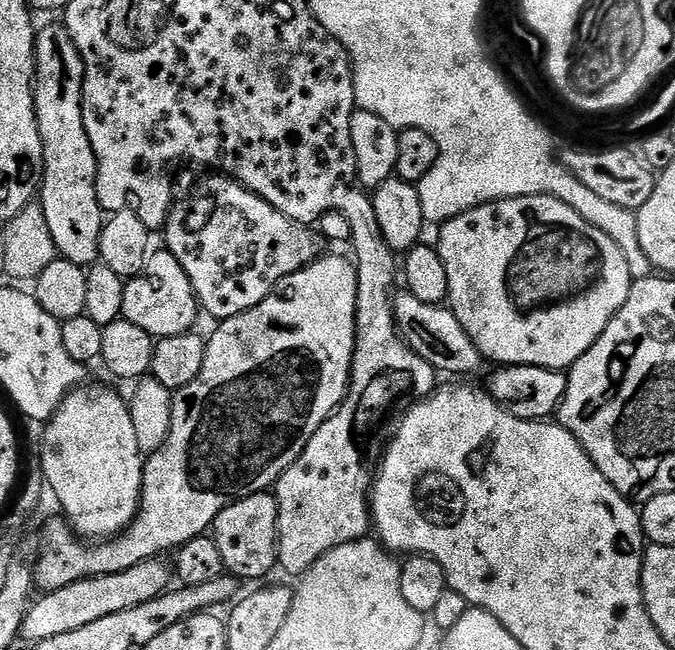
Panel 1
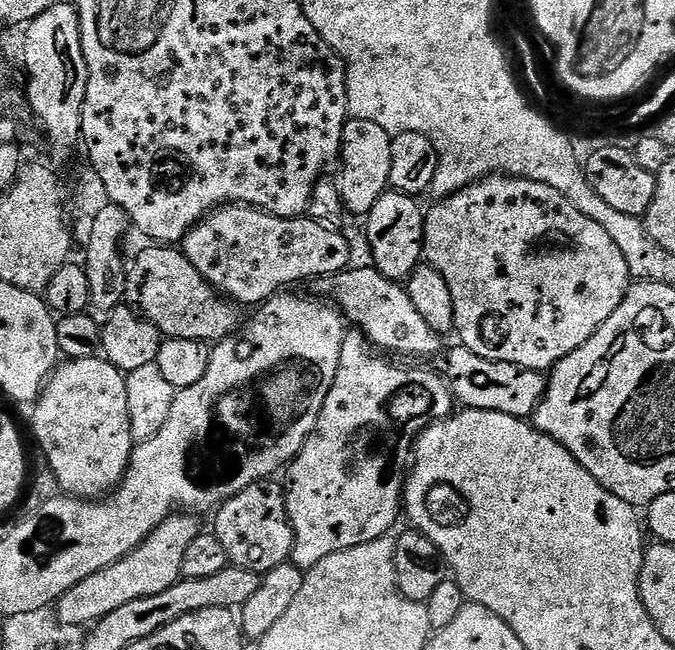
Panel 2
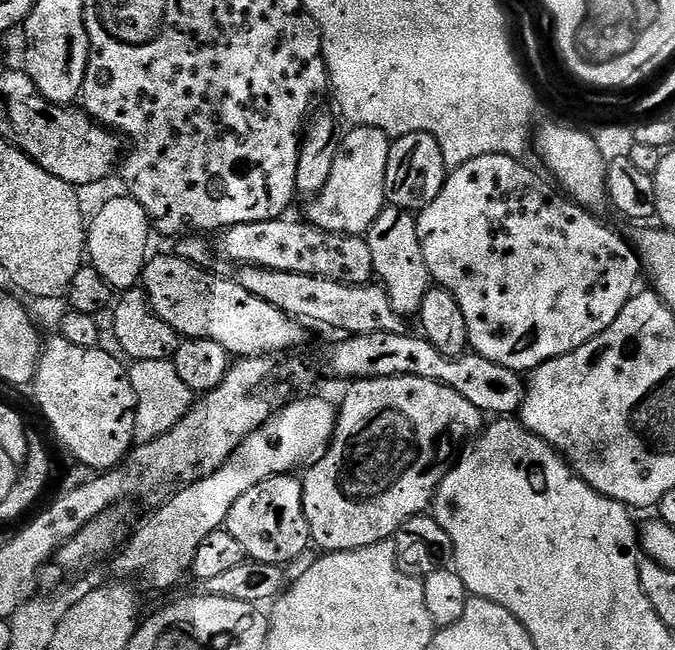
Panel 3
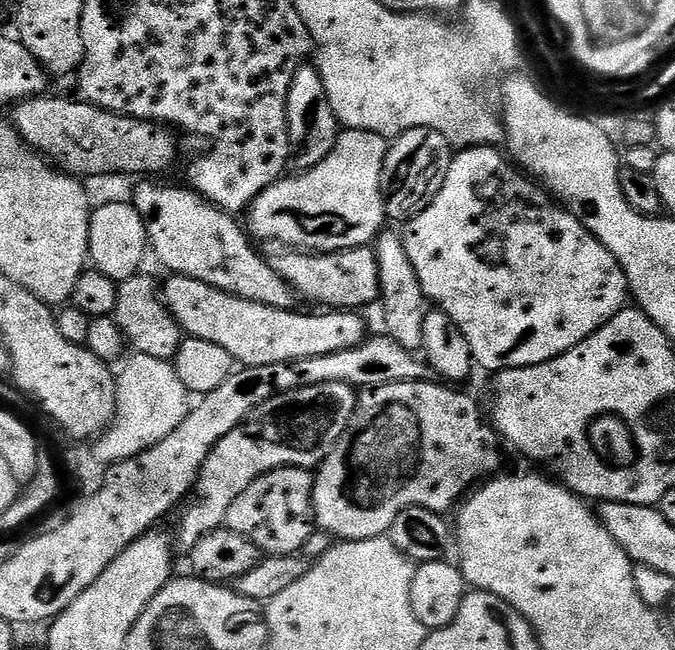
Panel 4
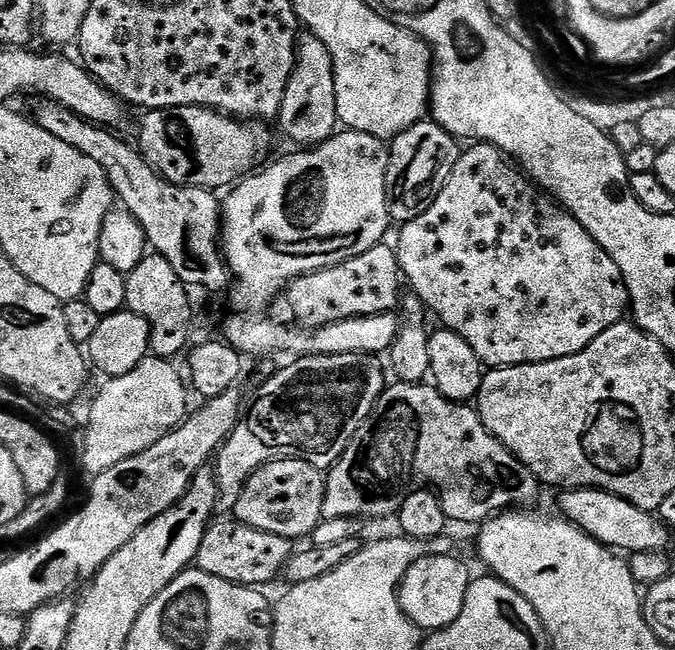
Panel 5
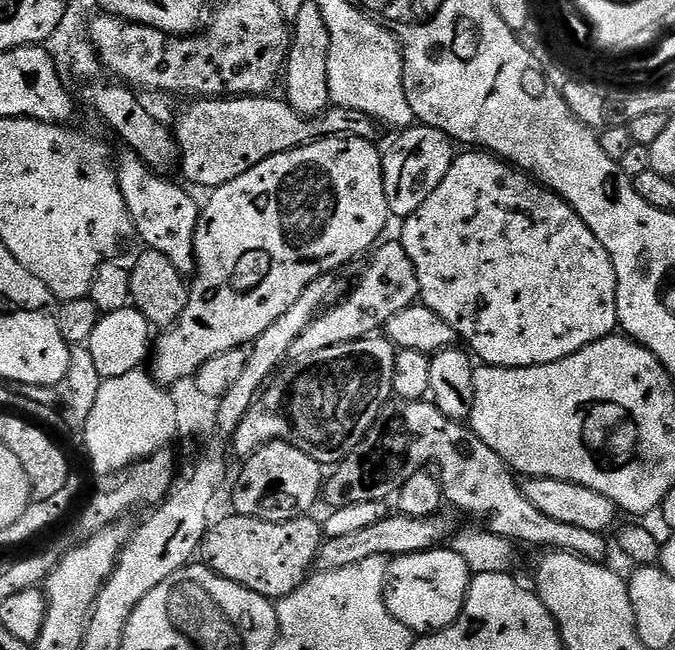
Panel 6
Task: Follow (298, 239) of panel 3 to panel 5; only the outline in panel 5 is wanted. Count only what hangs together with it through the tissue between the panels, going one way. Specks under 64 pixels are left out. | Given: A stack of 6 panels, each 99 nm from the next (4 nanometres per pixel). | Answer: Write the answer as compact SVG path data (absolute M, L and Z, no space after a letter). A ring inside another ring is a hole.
M381 242L366 254L358 254L353 260L299 276L286 289L288 308L296 315L295 323L307 330L321 328L330 322L342 322L346 318L373 316L391 312L400 300L402 276L393 245Z

